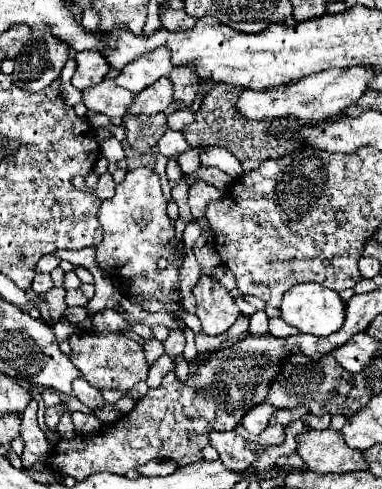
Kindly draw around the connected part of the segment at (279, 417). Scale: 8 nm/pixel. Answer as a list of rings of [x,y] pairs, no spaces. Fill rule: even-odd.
[[[296,407],[296,409],[280,409],[280,411],[276,411],[274,415],[272,415],[272,419],[270,419],[270,425],[276,425],[276,423],[280,423],[280,425],[288,425],[288,423],[292,423],[292,421],[296,421],[296,419],[302,419],[304,415],[308,415],[310,411],[308,409],[302,409],[302,407]]]

